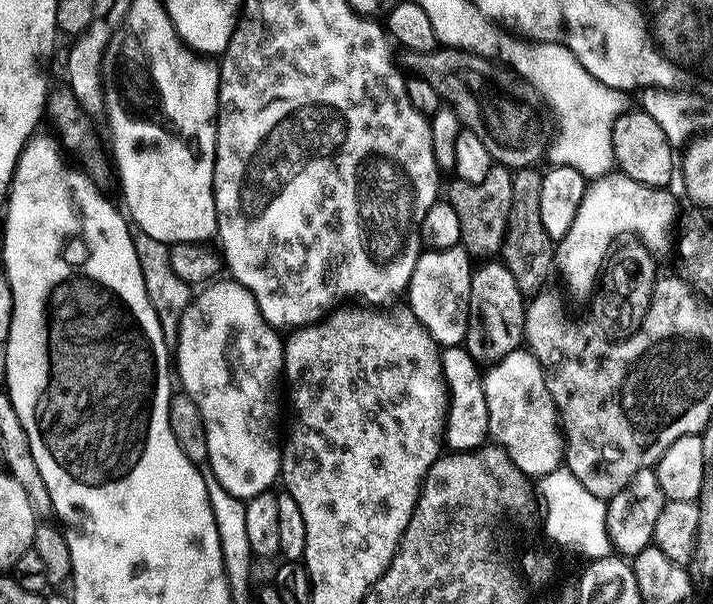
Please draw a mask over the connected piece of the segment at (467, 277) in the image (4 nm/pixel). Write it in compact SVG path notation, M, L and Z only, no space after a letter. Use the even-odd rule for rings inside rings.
M463 247L446 250L421 251L418 262L414 266L414 274L406 289L407 307L416 315L416 321L432 336L437 345L463 345L466 326L468 325L468 299L470 298L470 282L474 267L469 253Z

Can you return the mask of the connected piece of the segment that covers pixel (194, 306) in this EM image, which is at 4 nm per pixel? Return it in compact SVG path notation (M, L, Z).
M231 278L223 279L213 279L207 286L201 287L195 293L194 299L185 311L180 324L180 333L174 347L174 370L178 375L179 387L187 392L190 398L194 398L198 410L202 410L202 422L206 426L206 446L208 447L207 467L212 467L212 472L216 475L217 482L230 495L237 496L240 502L247 502L253 496L258 496L263 492L269 491L273 487L272 483L275 480L277 483L278 477L280 476L282 440L281 437L276 437L276 419L280 416L280 396L276 393L276 383L281 383L284 370L284 340L281 337L276 337L279 336L277 331L269 327L268 323L261 318L260 311L256 306L256 299L241 284L237 284L235 280Z

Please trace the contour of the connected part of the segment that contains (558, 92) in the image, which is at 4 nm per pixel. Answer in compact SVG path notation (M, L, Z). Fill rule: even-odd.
M497 24L486 28L486 52L482 57L510 66L547 98L558 124L558 134L546 153L551 165L576 169L586 180L600 179L613 171L612 126L630 106L629 95L623 89L598 82L569 48L525 40Z

